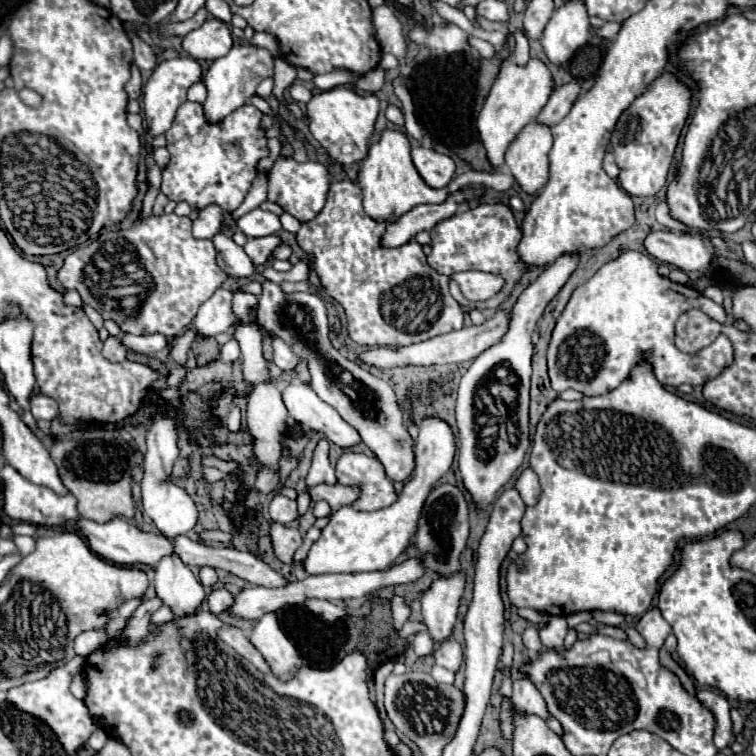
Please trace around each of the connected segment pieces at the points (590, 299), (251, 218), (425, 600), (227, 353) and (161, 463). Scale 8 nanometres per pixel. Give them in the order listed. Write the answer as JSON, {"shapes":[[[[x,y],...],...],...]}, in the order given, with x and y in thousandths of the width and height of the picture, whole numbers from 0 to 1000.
{"shapes":[[[[832,331],[803,347],[758,386],[734,429],[724,466],[731,516],[745,519],[761,513],[774,524],[803,521],[832,500],[851,468],[858,468],[856,476],[864,495],[877,511],[927,511],[948,500],[956,487],[970,481],[970,455],[959,442],[948,444],[948,460],[930,460],[922,468],[906,468],[890,455],[893,423],[914,407],[933,413],[954,429],[959,426],[956,405],[906,376],[893,376],[872,365],[869,347],[861,339]]],[[[345,275],[332,278],[329,283],[319,286],[313,291],[313,299],[321,304],[321,310],[327,315],[343,315],[343,312],[356,312],[356,310],[366,310],[372,304],[372,294],[369,286],[361,280],[351,280]]],[[[610,754],[604,765],[575,765],[557,788],[560,823],[565,825],[567,839],[575,849],[586,849],[597,841],[612,778],[615,778],[615,757]]],[[[306,447],[298,458],[292,458],[292,476],[295,479],[311,479],[311,476],[316,476],[316,471],[319,471],[319,466],[316,466],[316,455]]],[[[213,542],[205,545],[202,558],[194,563],[194,601],[192,601],[192,630],[189,630],[189,675],[197,680],[197,685],[205,690],[205,696],[213,701],[213,706],[218,706],[221,712],[231,712],[237,706],[247,706],[250,701],[258,698],[261,693],[261,672],[255,667],[255,661],[250,659],[250,653],[226,640],[224,630],[226,630],[226,619],[229,611],[237,601],[234,593],[234,582],[237,582],[237,569],[239,556],[229,556],[229,553],[218,553]]]]}

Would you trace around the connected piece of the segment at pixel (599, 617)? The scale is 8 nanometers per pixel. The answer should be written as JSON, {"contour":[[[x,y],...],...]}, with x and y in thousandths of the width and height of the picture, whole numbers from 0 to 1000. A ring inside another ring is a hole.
{"contour":[[[790,807],[790,810],[782,810],[782,815],[784,815],[784,820],[795,823],[795,825],[808,825],[808,828],[821,828],[827,823],[827,817],[821,812],[816,812],[816,810],[795,810],[795,807]]]}

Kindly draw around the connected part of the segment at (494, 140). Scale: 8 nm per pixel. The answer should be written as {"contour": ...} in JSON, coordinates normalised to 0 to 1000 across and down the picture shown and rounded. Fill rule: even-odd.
{"contour":[[[673,74],[663,82],[663,93],[655,103],[655,111],[639,138],[639,146],[631,153],[631,172],[634,172],[634,180],[644,198],[647,214],[652,220],[657,220],[657,222],[665,220],[668,198],[681,185],[681,180],[689,175],[689,169],[710,156],[710,151],[718,146],[718,140],[724,138],[726,124],[731,119],[734,119],[731,98],[718,79],[700,77],[700,82],[694,87],[687,87],[679,79],[679,74]]]}

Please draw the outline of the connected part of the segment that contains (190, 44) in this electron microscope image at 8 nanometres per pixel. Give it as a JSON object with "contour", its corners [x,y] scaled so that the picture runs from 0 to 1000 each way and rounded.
{"contour":[[[287,24],[271,26],[271,32],[242,50],[242,66],[261,79],[287,79],[298,74],[308,61],[306,40]]]}

